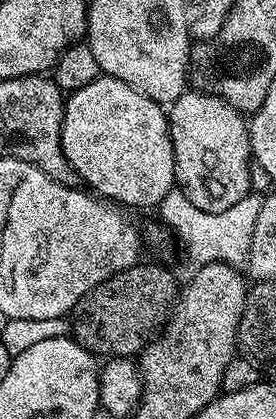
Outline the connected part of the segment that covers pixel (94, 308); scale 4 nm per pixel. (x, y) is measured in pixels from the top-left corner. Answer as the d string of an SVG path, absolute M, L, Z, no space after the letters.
M136 263L130 265L125 271L105 279L93 291L81 295L81 299L75 304L69 314L69 333L77 344L85 347L90 353L113 357L130 357L143 352L149 342L156 336L157 331L162 330L172 305L177 300L177 285L175 289L175 277L163 265L143 265Z

